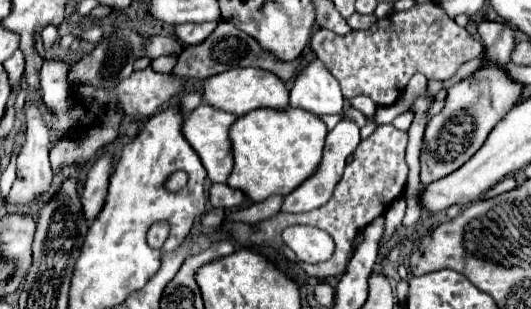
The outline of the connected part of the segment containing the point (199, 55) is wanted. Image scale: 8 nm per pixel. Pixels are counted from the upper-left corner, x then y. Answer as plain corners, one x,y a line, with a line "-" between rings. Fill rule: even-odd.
220,21
218,29
214,29
214,33
210,37
206,37
206,41
202,41
202,45
194,45
194,47
186,47
180,53
180,59
176,63
176,67
172,69
174,75
180,77
196,77
196,79
206,79
210,75
228,71
228,69
236,69
236,67
258,67
258,69
266,69
272,71
278,79
288,81
296,75
296,67
298,67
298,59
292,63
280,63
274,61
274,57
270,57
270,53
262,51
260,45
246,35
244,31
236,29
232,23
228,21

